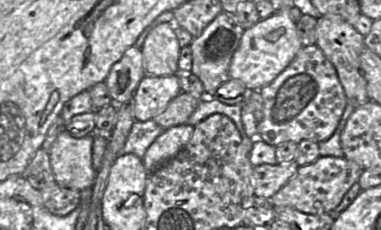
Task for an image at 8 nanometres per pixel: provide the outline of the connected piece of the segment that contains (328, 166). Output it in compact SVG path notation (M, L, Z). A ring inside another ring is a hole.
M320 156L314 162L298 167L288 183L269 200L274 207L289 206L307 214L332 213L358 181L362 170L357 163L345 157Z

